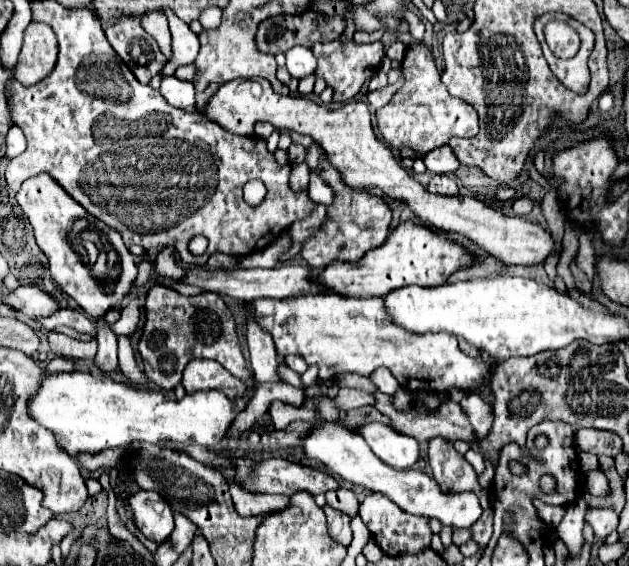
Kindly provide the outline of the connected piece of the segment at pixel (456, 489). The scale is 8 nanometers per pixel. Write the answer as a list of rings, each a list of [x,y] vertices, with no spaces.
[[[439,436],[429,442],[429,464],[437,484],[445,494],[475,492],[483,510],[492,508],[492,491],[484,490],[479,485],[475,468],[453,448],[451,440]]]

